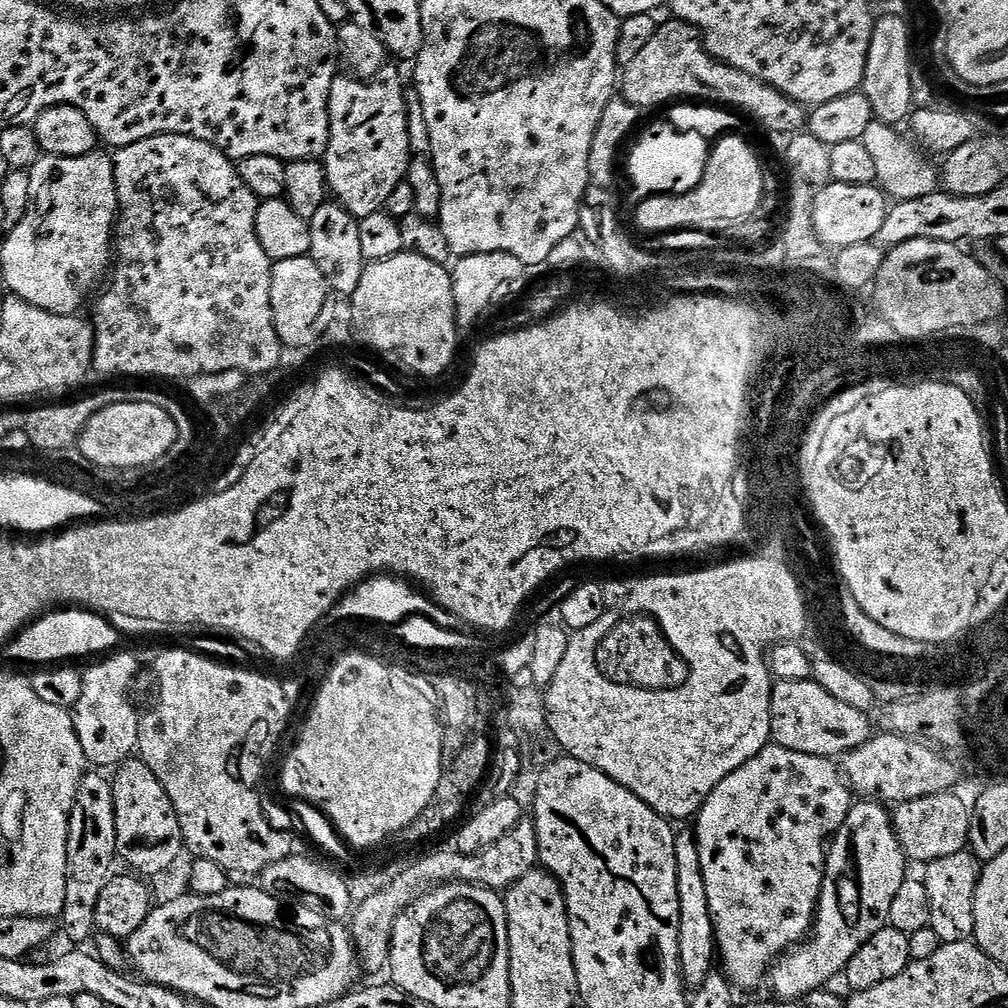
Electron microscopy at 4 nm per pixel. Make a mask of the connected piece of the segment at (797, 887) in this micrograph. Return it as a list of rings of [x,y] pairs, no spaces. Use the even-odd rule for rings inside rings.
[[[775,742],[768,743],[759,754],[750,758],[750,762],[746,762],[746,766],[738,766],[734,774],[722,778],[722,782],[718,782],[716,789],[704,799],[704,805],[694,817],[694,825],[696,824],[694,835],[702,858],[702,872],[703,877],[706,878],[706,894],[710,898],[710,912],[714,918],[718,960],[721,965],[724,963],[723,975],[727,976],[737,989],[756,988],[760,983],[763,985],[774,961],[783,956],[787,949],[795,948],[813,931],[816,909],[820,902],[820,891],[824,885],[824,866],[828,862],[830,841],[846,822],[853,803],[853,789],[835,759],[802,754],[783,748],[781,744]]]

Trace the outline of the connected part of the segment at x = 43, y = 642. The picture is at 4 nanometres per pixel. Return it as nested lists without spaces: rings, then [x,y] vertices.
[[[70,608],[57,612],[60,613],[49,613],[50,616],[45,615],[23,629],[7,647],[6,651],[8,651],[9,656],[22,662],[56,664],[67,661],[64,660],[66,658],[98,654],[104,651],[107,653],[118,646],[116,645],[118,634],[107,621],[109,620],[107,617],[82,608]]]

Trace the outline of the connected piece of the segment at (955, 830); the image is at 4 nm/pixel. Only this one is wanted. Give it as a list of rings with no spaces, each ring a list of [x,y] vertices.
[[[951,791],[939,792],[926,798],[914,798],[894,808],[894,823],[900,844],[909,861],[927,866],[938,858],[958,854],[969,847],[968,835],[972,825],[969,805],[964,805],[960,796],[952,796]]]

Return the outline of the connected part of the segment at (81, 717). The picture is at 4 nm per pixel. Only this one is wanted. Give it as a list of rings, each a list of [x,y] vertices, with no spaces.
[[[119,652],[109,655],[104,658],[109,658],[109,660],[104,660],[101,664],[96,664],[92,669],[87,669],[84,672],[82,698],[78,698],[72,717],[76,733],[82,742],[85,758],[87,758],[89,765],[100,770],[112,770],[123,764],[125,760],[133,759],[134,753],[140,746],[142,712],[132,705],[132,683],[135,682],[136,675],[140,672],[140,664],[130,653]]]

